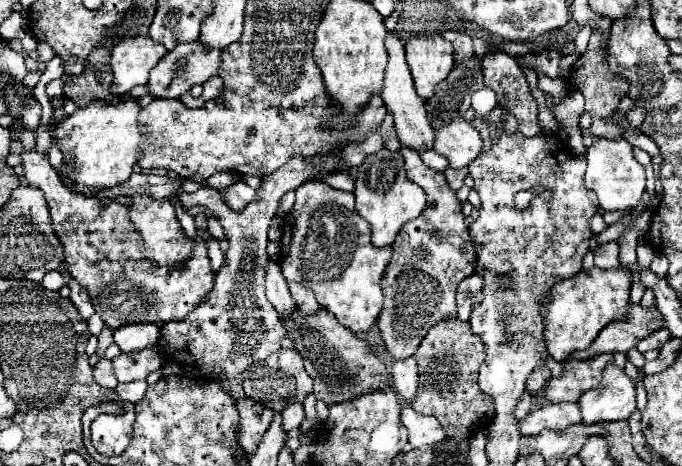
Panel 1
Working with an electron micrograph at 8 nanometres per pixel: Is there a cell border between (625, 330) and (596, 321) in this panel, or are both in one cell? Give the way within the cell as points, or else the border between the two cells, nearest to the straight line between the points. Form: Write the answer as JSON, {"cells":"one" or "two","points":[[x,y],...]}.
{"cells":"two","points":[[569,359],[575,352],[580,352],[590,347],[596,340],[596,337],[599,337],[599,334],[609,324],[627,320],[628,309],[631,304]]}

